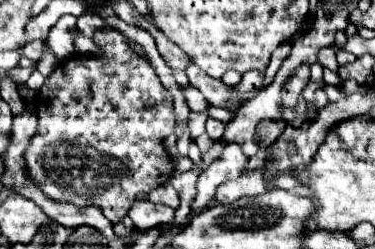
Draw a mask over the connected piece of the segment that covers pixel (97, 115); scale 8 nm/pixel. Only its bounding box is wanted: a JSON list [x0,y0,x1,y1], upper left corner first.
[23,26,175,224]

